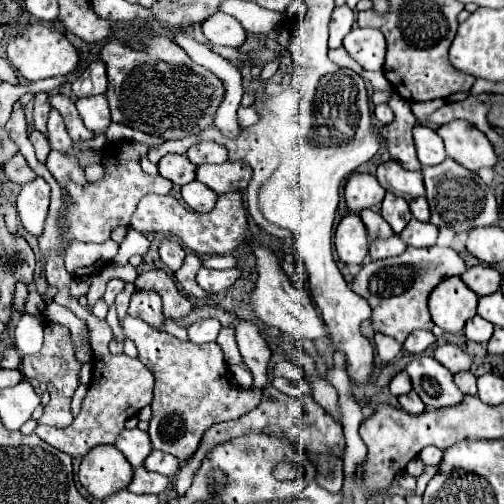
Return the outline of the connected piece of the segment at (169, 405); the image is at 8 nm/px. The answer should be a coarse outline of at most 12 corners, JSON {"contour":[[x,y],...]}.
{"contour":[[124,316],[156,380],[154,450],[188,460],[212,424],[262,390],[232,384],[216,342],[198,346]]}

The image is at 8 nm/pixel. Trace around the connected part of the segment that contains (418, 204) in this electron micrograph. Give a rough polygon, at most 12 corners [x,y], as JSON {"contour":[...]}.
{"contour":[[426,198],[410,200],[410,212],[416,220],[428,222],[430,210]]}

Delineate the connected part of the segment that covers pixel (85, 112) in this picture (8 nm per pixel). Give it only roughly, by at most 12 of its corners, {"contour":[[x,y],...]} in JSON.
{"contour":[[104,94],[76,102],[86,128],[104,134],[112,124]]}

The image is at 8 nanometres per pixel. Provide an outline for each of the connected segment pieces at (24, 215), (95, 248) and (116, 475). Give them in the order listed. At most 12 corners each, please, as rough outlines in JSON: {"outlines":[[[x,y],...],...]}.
{"outlines":[[[44,178],[24,184],[16,210],[32,236],[44,232],[50,186]],[[114,240],[66,248],[66,270],[86,278],[118,252]],[[116,446],[92,448],[80,484],[104,500],[134,476]]]}

